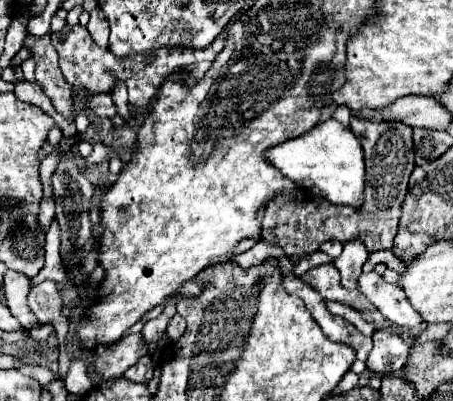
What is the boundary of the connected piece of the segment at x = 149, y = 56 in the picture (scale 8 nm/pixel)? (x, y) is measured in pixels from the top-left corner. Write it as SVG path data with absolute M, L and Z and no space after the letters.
M64 25L62 31L50 33L50 37L52 37L52 45L60 55L62 75L66 83L70 83L74 93L78 91L112 93L116 83L124 83L130 93L130 103L138 109L144 109L150 103L150 99L156 95L158 87L172 73L172 69L174 71L184 69L184 55L172 57L172 49L160 49L160 51L150 51L146 55L132 55L130 59L118 59L116 55L110 53L110 49L102 51L94 43L88 29L82 25L74 25L74 27Z

